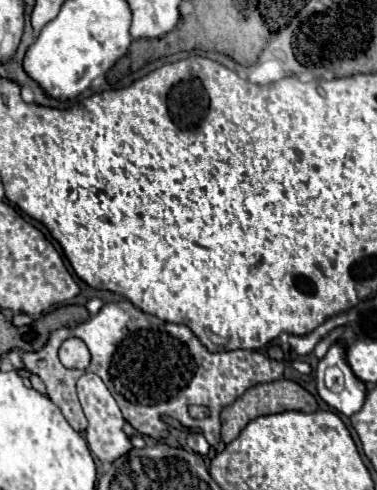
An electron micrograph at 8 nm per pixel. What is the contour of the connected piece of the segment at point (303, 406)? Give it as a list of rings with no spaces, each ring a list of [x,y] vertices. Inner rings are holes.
[[[279,379],[271,383],[259,383],[251,389],[247,389],[233,405],[225,407],[221,411],[221,437],[225,443],[231,443],[241,429],[255,417],[259,415],[271,415],[271,413],[281,413],[281,411],[303,411],[303,413],[313,413],[317,411],[317,399],[303,389],[299,383],[289,381],[289,379]]]

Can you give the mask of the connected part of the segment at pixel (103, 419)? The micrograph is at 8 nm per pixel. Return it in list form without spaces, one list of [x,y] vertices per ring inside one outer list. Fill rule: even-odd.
[[[85,373],[77,381],[77,393],[79,393],[81,407],[85,411],[85,417],[89,421],[85,435],[87,435],[87,443],[89,443],[89,449],[93,451],[93,455],[97,455],[97,459],[101,463],[113,463],[115,459],[129,453],[129,449],[133,449],[133,445],[131,445],[131,437],[125,435],[125,431],[123,431],[125,419],[119,411],[119,405],[113,399],[113,395],[105,387],[105,383],[95,373]]]

